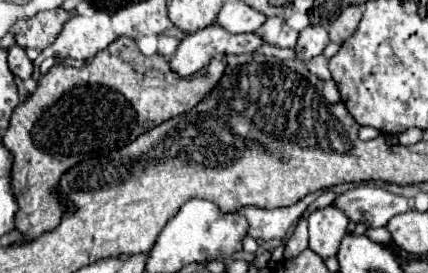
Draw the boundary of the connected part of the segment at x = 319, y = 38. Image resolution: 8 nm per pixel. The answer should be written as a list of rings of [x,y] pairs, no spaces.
[[[315,24],[315,26],[309,26],[305,30],[301,30],[299,34],[299,40],[297,40],[297,56],[305,62],[309,62],[311,58],[319,56],[325,46],[329,44],[329,34],[327,34],[327,28],[321,26],[321,24]]]

